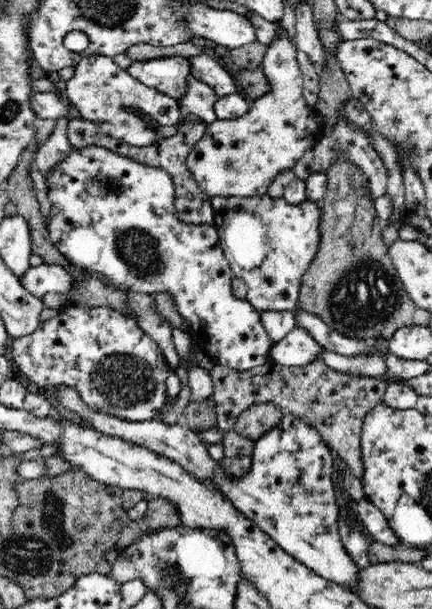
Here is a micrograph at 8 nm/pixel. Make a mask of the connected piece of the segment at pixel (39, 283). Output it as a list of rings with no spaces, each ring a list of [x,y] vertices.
[[[40,264],[31,266],[20,277],[20,284],[36,298],[46,293],[69,293],[72,290],[72,275],[61,265]]]

